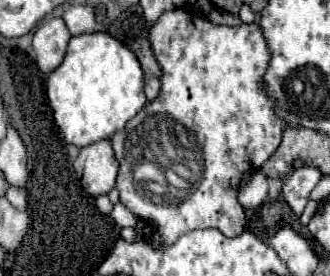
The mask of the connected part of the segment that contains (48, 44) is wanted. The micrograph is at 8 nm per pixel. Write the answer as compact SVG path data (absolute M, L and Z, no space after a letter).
M47 18L33 36L33 48L37 54L37 66L41 72L53 72L67 52L67 42L71 34L63 18Z

